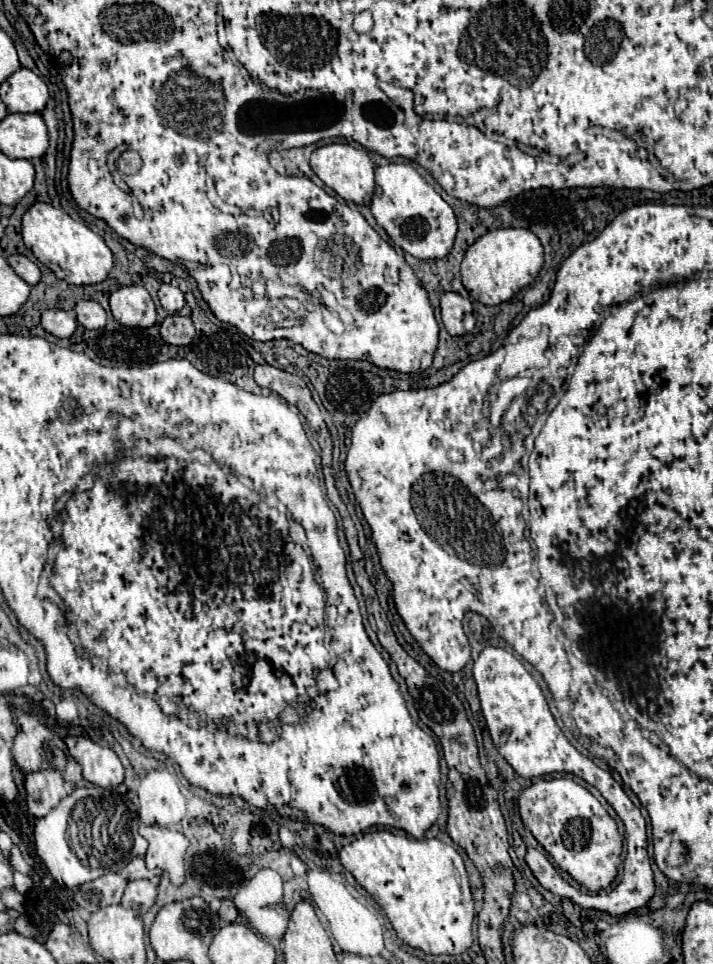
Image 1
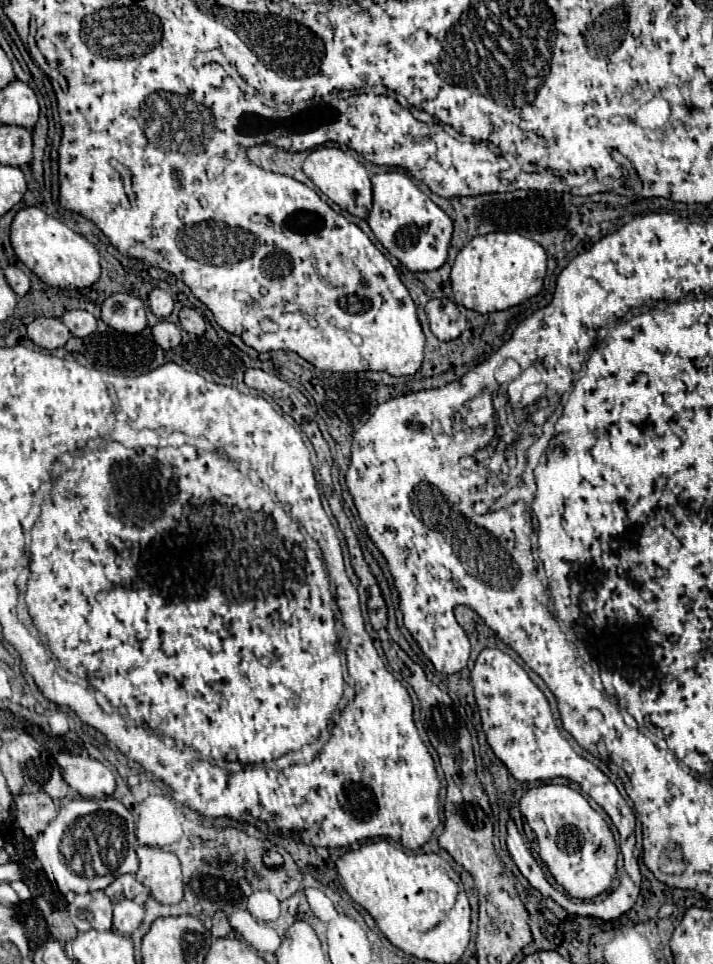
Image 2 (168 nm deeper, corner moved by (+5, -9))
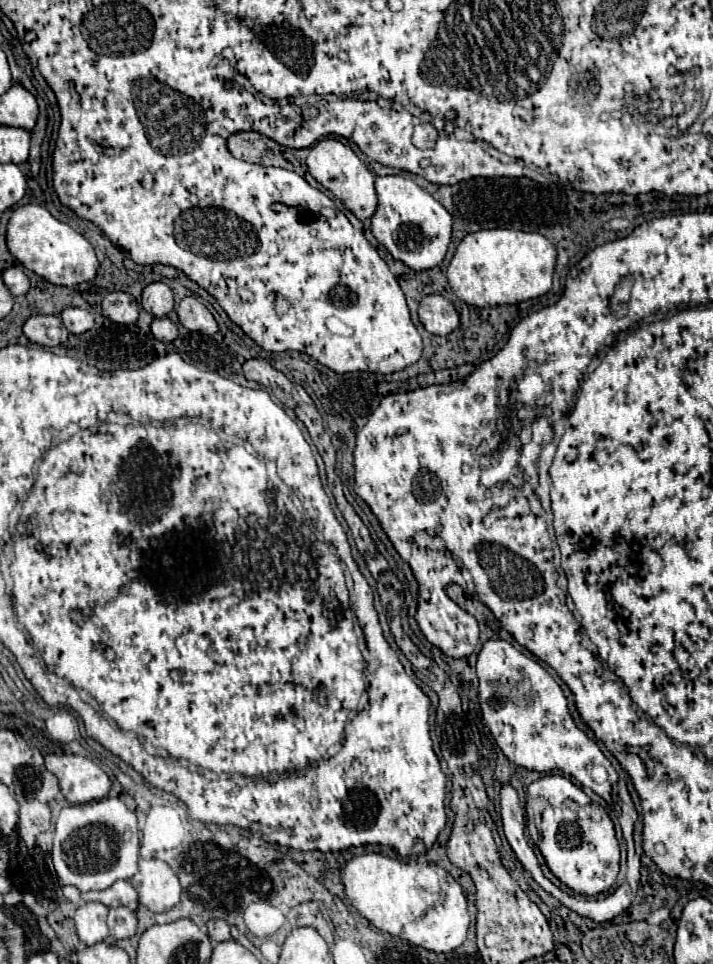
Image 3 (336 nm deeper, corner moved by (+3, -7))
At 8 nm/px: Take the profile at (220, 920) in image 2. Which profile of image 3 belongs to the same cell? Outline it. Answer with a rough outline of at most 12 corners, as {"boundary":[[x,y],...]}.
{"boundary":[[209,920],[207,934],[213,942],[231,940],[225,920]]}

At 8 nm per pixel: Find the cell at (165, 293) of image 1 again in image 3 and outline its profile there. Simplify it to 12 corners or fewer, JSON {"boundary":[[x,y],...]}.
{"boundary":[[163,282],[145,286],[141,306],[155,318],[173,310],[173,290]]}

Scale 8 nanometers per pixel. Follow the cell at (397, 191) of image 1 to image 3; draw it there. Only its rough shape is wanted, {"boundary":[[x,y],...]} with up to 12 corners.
{"boundary":[[377,176],[371,232],[411,270],[443,262],[451,214],[413,180]]}

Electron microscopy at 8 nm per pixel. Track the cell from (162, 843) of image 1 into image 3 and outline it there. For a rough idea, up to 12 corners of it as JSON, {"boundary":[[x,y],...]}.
{"boundary":[[141,858],[129,882],[155,914],[179,902],[181,884],[163,860]]}

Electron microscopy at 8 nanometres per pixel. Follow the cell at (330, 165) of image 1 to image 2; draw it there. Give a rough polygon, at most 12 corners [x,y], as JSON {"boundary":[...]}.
{"boundary":[[317,148],[307,178],[341,210],[367,218],[371,180],[339,148]]}

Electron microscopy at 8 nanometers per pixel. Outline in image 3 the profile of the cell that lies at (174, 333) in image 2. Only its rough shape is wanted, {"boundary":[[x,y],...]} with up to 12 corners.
{"boundary":[[155,318],[151,332],[161,342],[177,338],[177,326],[169,318]]}

